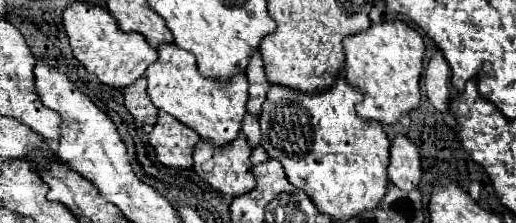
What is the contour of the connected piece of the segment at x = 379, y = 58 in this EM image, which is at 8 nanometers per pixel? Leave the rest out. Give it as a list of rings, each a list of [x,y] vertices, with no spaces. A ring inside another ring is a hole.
[[[380,21],[372,23],[366,31],[348,35],[344,39],[344,77],[350,85],[356,85],[362,91],[362,101],[356,105],[356,111],[364,119],[376,119],[380,123],[394,123],[410,109],[420,103],[420,73],[424,59],[424,41],[418,31],[414,31],[404,21]]]

